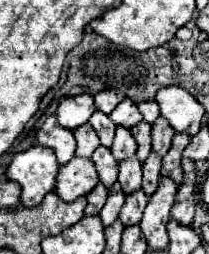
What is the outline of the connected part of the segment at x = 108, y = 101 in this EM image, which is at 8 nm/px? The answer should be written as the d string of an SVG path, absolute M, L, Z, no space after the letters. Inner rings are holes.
M99 91L99 93L95 95L95 107L97 107L99 111L103 111L103 113L109 115L123 97L125 97L125 95L123 95L121 91Z

